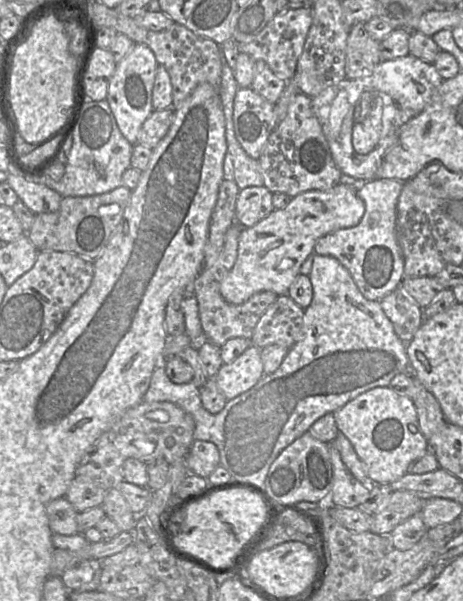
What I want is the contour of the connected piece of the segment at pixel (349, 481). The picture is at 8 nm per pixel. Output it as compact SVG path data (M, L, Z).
M335 440L327 443L332 463L332 489L327 503L345 507L359 507L369 496L370 487L366 487L343 464Z

